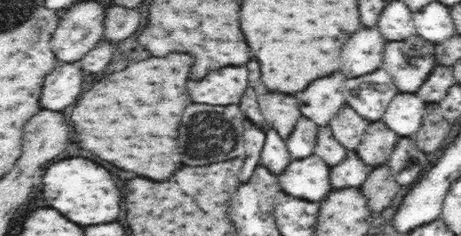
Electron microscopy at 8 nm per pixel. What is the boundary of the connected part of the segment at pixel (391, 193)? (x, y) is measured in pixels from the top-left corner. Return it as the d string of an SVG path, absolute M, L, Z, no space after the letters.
M389 166L375 167L359 187L372 211L382 211L388 205L395 207L397 201L404 196L406 189L396 180Z

